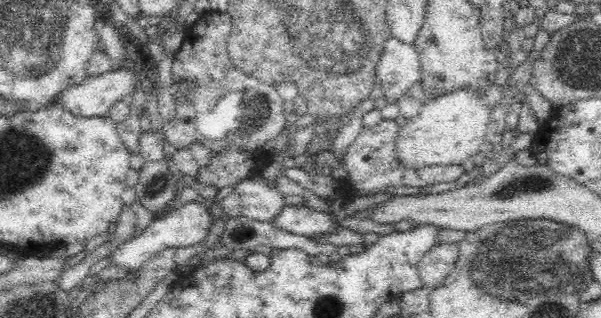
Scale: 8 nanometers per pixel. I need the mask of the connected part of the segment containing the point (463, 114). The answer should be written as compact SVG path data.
M466 87L424 100L418 116L408 119L400 127L394 148L396 155L408 169L422 165L458 165L467 158L475 158L480 144L484 142L484 134L490 124L490 113L482 95L474 94Z

